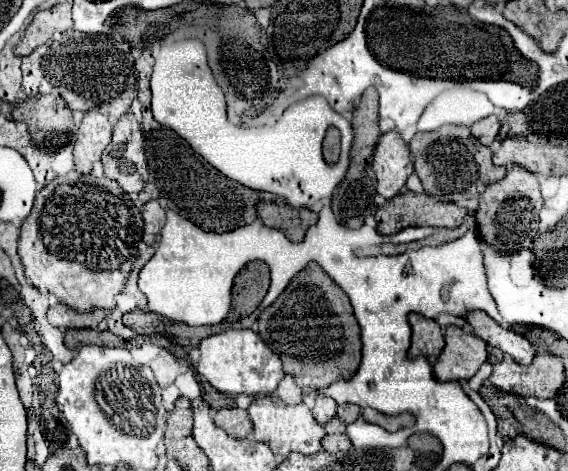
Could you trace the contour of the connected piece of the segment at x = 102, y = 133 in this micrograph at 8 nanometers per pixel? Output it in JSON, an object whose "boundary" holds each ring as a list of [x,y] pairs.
{"boundary":[[[88,112],[76,132],[74,162],[80,174],[88,174],[92,164],[100,160],[100,154],[112,140],[112,124],[102,112]]]}

